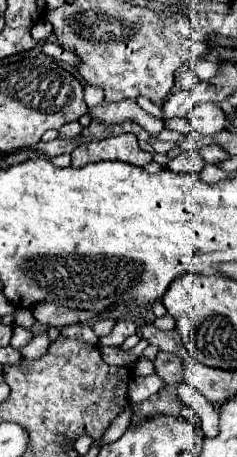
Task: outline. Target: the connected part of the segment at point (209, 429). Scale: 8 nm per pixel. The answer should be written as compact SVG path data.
M182 384L178 388L178 394L182 396L182 400L200 416L202 420L202 430L206 436L216 436L218 432L218 412L212 404L208 404L208 400L204 400L204 396L200 396L194 388L188 388L188 384Z

